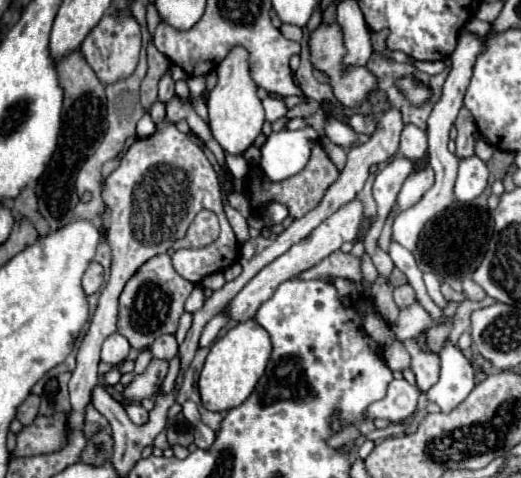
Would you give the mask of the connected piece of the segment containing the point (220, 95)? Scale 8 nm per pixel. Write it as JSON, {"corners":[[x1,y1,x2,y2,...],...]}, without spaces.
{"corners":[[235,47,219,65,217,65,219,83,211,93,207,93,207,107,209,107,209,127,215,141,221,149,229,155,243,155,265,123,265,113,261,107,261,99,257,97,257,85,249,79,249,65,247,65,247,51,243,47]]}

